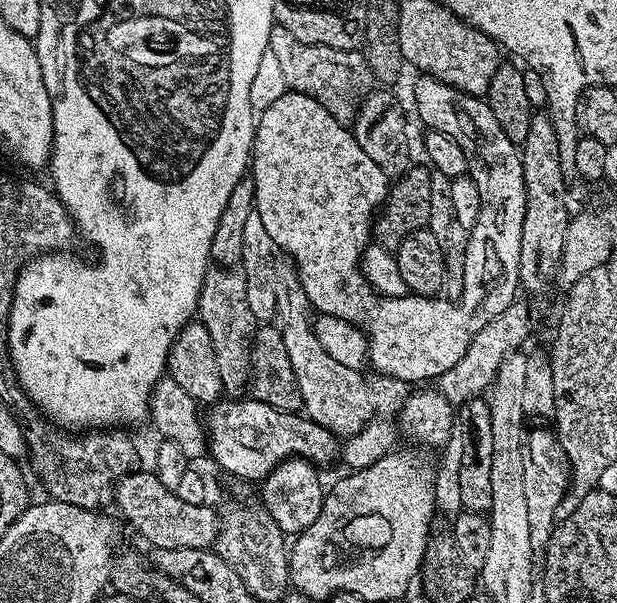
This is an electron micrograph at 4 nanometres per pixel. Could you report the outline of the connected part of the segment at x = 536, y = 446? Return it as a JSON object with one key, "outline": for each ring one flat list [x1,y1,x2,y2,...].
{"outline":[[550,427,535,428,525,436,525,502,529,509,529,538,532,549,546,549,556,526,555,511,571,484,571,463,559,437]]}

